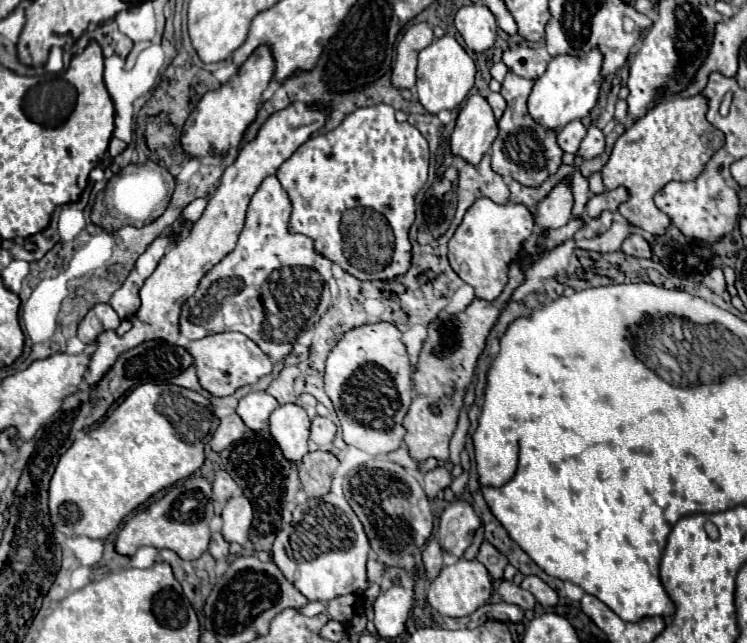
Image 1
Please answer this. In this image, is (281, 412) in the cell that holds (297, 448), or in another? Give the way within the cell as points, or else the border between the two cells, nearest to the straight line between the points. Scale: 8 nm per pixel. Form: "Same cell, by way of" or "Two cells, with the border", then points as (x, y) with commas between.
Same cell, by way of (282, 432)

